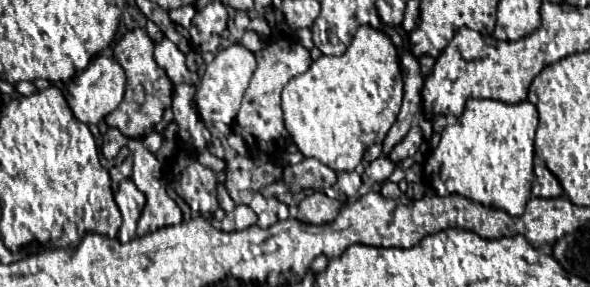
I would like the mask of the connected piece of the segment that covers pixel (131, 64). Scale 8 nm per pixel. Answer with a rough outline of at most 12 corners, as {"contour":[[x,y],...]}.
{"contour":[[133,29],[113,49],[127,75],[105,121],[143,139],[171,107],[155,43]]}

